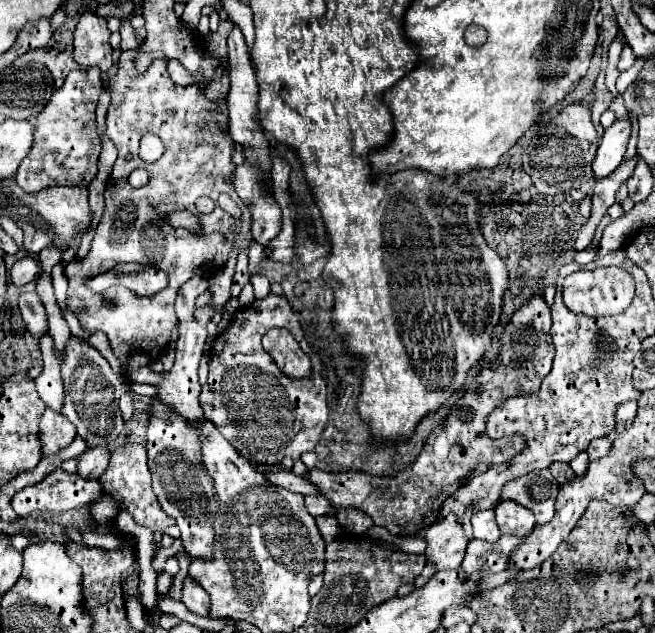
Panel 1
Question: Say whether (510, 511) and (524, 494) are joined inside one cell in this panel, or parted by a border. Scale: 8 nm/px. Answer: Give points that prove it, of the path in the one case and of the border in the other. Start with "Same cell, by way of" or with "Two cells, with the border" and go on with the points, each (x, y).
Two cells, with the border (503, 498), (513, 499), (529, 508), (533, 512), (538, 525)

